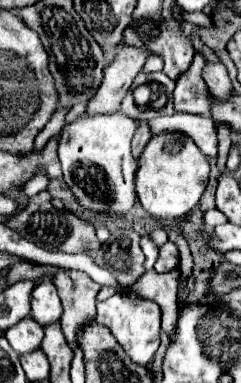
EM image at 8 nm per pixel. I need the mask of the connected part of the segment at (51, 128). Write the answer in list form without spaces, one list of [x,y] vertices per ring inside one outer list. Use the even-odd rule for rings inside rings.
[[[58,108],[56,112],[54,112],[54,116],[50,118],[50,122],[44,126],[44,130],[36,136],[36,140],[34,140],[34,152],[42,152],[44,150],[44,146],[46,146],[46,142],[54,136],[54,134],[58,134],[60,130],[62,130],[62,126],[64,126],[64,116],[66,116],[66,108]]]

